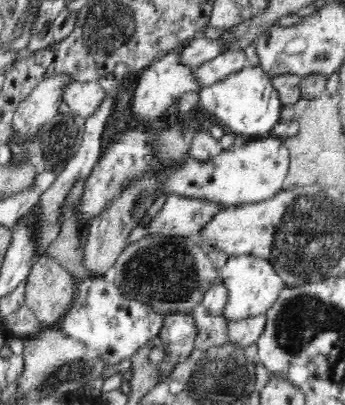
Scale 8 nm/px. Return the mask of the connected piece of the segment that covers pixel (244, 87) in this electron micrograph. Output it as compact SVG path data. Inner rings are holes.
M260 65L244 66L226 79L200 89L199 107L208 110L226 132L234 132L246 138L271 135L272 127L282 120L280 113L284 106L271 78Z

